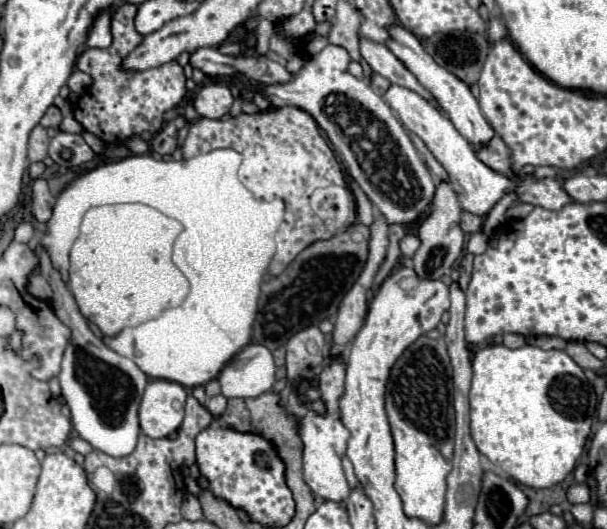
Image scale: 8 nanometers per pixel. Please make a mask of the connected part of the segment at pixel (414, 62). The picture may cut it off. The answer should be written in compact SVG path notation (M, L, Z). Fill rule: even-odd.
M394 25L394 27L390 27L388 31L390 31L390 37L392 37L392 39L386 43L386 47L388 47L388 49L418 77L418 81L432 93L436 105L440 105L440 107L448 113L448 117L450 117L450 121L454 123L454 127L458 129L458 133L464 135L464 137L470 141L470 145L472 145L474 149L480 149L484 143L488 143L488 141L494 137L494 129L492 129L490 123L484 119L484 115L482 115L482 111L480 111L480 107L478 107L478 101L476 101L474 95L470 93L470 87L468 87L464 81L460 81L458 77L454 77L450 71L442 69L442 67L424 51L424 47L420 45L418 37L412 35L408 29L404 29L404 27L400 27L400 25Z

